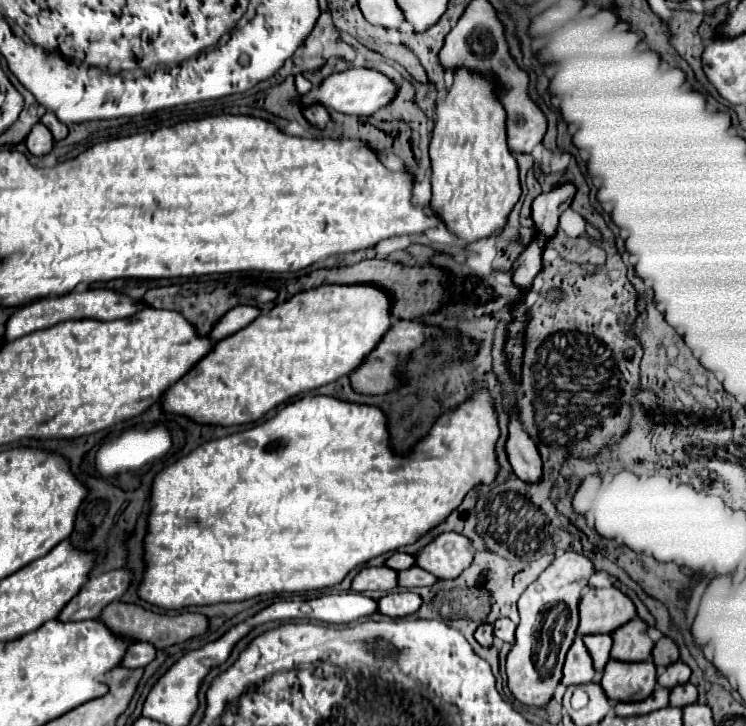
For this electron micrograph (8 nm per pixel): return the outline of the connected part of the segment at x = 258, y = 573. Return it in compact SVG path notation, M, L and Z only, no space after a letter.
M486 387L476 389L472 397L464 403L454 407L448 413L442 413L434 425L430 427L428 435L422 437L410 453L398 455L388 441L388 417L382 409L374 405L362 403L348 403L340 401L330 395L314 395L302 397L294 403L288 403L276 417L268 419L262 425L256 425L248 431L240 431L222 439L208 441L194 449L190 455L178 459L174 465L166 467L162 473L156 475L152 485L152 513L150 513L150 533L146 537L146 561L148 569L144 581L138 587L140 599L154 603L164 609L180 609L188 605L212 605L224 601L244 601L262 593L280 593L280 589L322 589L340 583L356 565L364 565L370 559L396 551L400 547L416 543L428 531L444 523L452 511L460 507L464 497L478 485L488 485L496 481L500 471L496 459L496 441L500 437L498 415L494 409L494 399Z

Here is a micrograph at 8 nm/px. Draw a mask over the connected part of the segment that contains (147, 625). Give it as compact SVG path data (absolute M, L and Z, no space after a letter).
M112 601L108 607L104 607L100 619L114 631L138 641L148 641L158 649L176 645L176 643L184 643L192 637L198 637L202 633L208 631L210 621L208 617L200 615L200 613L182 613L182 615L160 615L160 613L152 613L136 603L122 603L122 601Z

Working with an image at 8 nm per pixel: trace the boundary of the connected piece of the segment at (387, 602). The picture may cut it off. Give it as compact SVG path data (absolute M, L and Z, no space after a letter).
M388 593L384 599L378 601L380 613L390 617L406 617L420 609L422 597L416 593Z

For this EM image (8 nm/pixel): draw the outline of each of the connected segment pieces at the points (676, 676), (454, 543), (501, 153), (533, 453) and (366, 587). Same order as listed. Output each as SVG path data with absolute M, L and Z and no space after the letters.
M676 661L676 663L672 663L672 665L668 665L664 669L664 673L658 677L658 683L662 687L672 689L676 685L688 683L688 679L690 679L690 667L684 661Z
M442 533L416 555L416 565L438 579L456 579L474 559L472 541L462 533Z
M456 69L454 83L448 89L442 103L436 105L436 125L430 137L432 159L432 201L446 227L464 241L478 241L492 235L506 223L508 213L520 197L518 163L506 143L506 115L496 93L496 83L480 73L468 73L468 69Z
M516 415L510 417L510 437L506 441L508 461L514 473L526 483L538 483L542 477L542 459L534 441L522 431Z
M364 567L352 581L352 591L392 591L398 587L398 573L394 569Z

